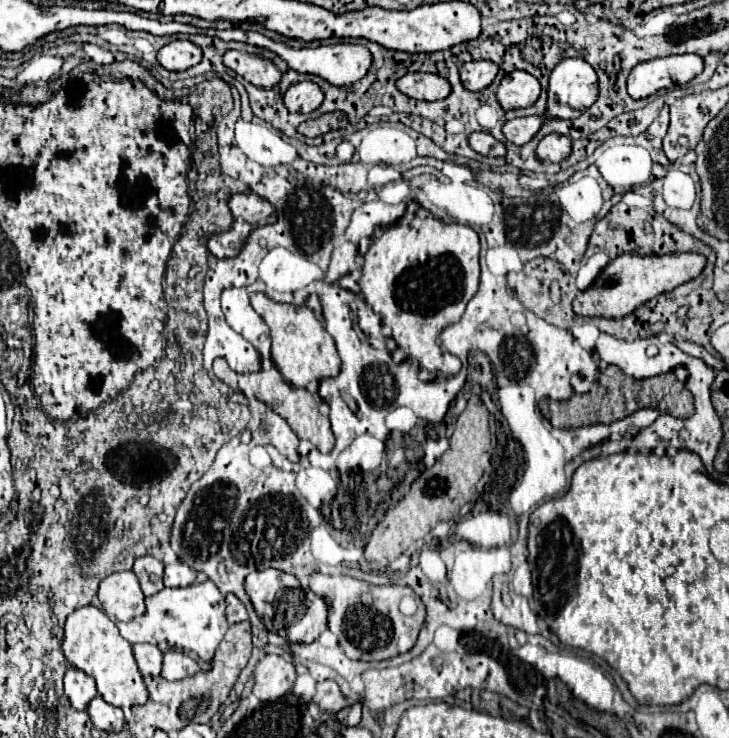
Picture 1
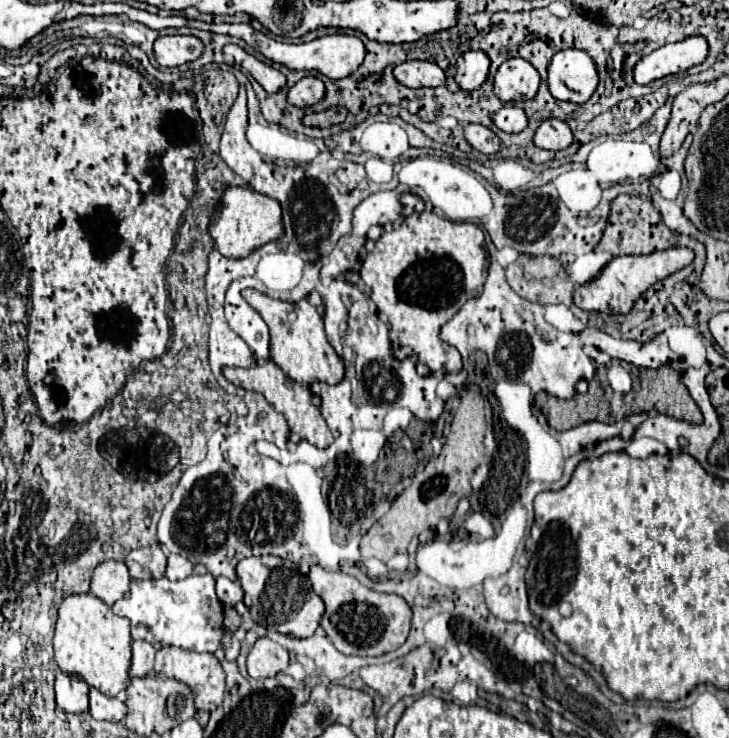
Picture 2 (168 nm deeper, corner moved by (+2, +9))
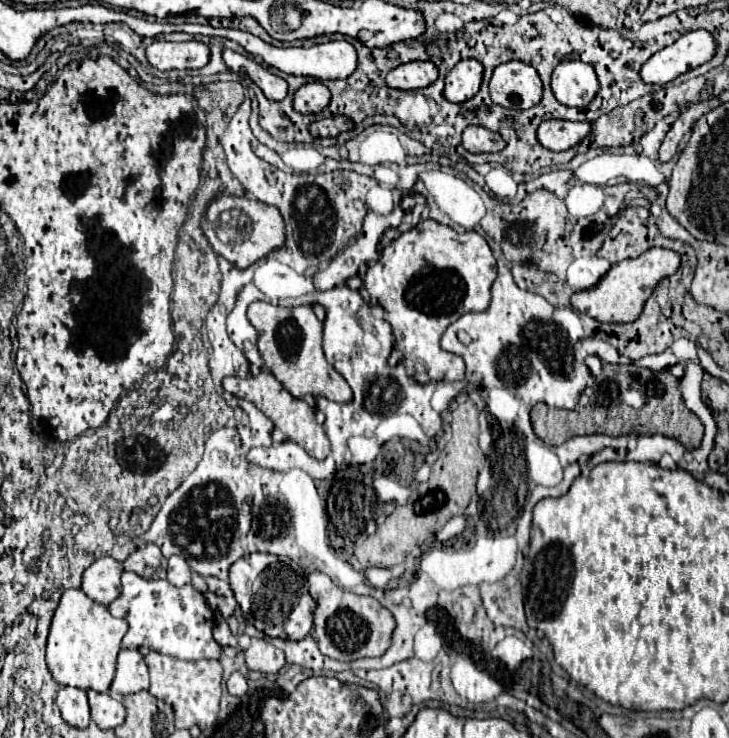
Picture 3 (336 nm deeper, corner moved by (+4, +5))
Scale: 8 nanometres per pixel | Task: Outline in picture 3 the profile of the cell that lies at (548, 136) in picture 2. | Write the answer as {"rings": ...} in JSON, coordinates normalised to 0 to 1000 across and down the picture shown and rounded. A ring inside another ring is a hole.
{"rings":[[[746,163],[738,173],[738,192],[760,206],[790,198],[809,179],[809,165],[782,163]]]}

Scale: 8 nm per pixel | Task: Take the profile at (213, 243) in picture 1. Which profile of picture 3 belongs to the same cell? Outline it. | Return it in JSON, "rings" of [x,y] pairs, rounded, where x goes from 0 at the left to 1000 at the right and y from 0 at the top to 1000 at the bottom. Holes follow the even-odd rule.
{"rings":[[[296,266],[280,293],[280,317],[296,344],[307,347],[324,363],[340,363],[351,352],[362,350],[368,341],[390,331],[390,298],[379,279],[368,279],[357,271],[340,266]]]}

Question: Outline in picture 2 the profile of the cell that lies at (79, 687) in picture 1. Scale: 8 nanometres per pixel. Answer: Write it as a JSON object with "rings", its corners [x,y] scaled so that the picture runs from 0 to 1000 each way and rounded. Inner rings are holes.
{"rings":[[[85,911],[77,916],[77,951],[88,965],[121,965],[121,935],[123,932],[110,919],[96,919]]]}

